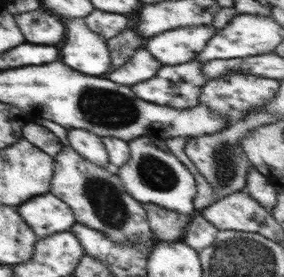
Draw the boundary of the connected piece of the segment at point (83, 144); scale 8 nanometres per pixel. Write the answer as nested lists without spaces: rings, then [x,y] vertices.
[[[70,129],[67,132],[69,145],[87,161],[111,168],[108,153],[102,137],[85,129]]]

